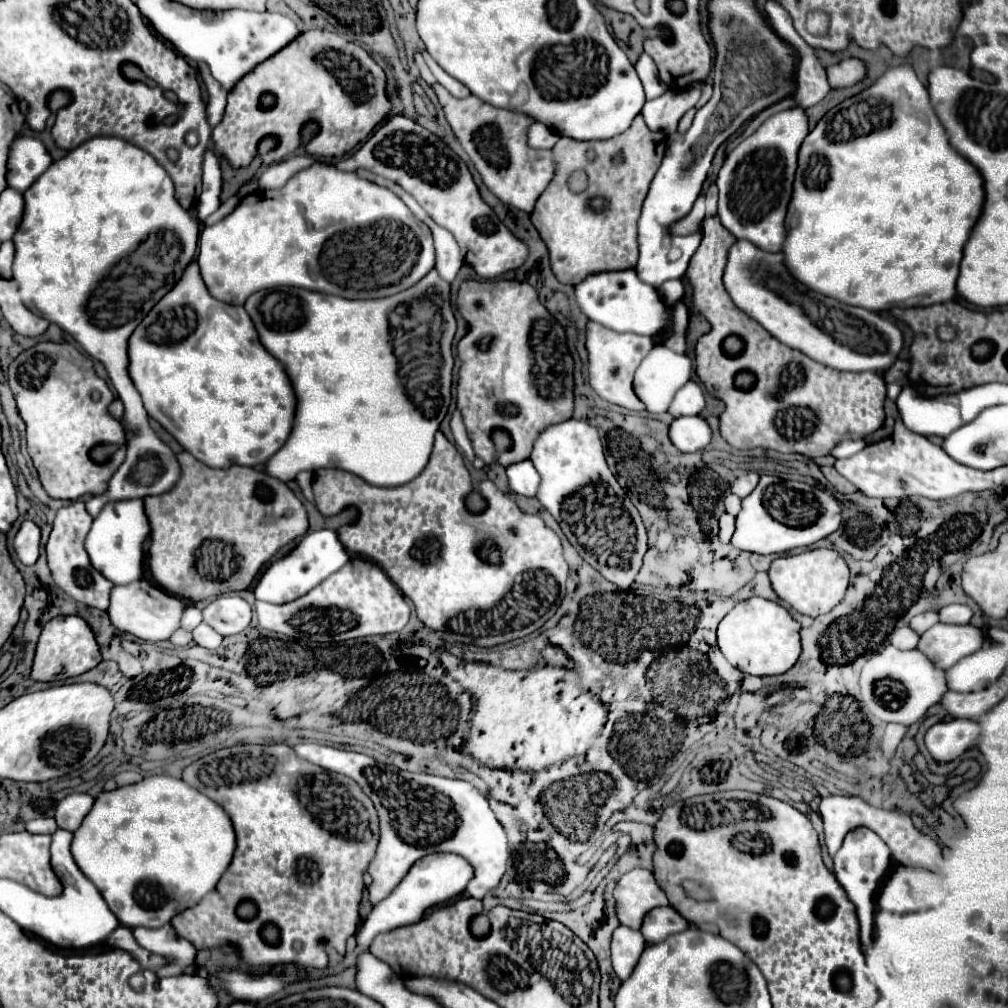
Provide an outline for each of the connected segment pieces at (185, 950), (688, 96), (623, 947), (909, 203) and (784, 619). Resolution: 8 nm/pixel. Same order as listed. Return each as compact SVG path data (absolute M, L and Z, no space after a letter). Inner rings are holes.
M136 928L136 942L160 956L170 956L174 962L160 968L158 976L180 976L184 974L196 958L196 948L188 942L176 936L174 930L140 930Z
M692 82L686 88L668 90L654 100L646 100L642 108L644 122L650 130L674 134L678 120L696 106L700 98L700 82Z
M618 926L612 934L612 968L620 980L626 980L634 966L638 964L638 958L644 950L646 942L644 936L638 930Z
M900 64L890 68L882 78L878 78L870 88L862 90L860 94L840 102L832 110L828 110L814 130L808 132L804 138L800 152L798 152L798 172L794 178L792 198L788 202L786 214L786 240L782 246L784 266L792 276L808 286L810 290L840 300L842 304L862 306L874 312L888 312L894 306L930 306L934 302L946 302L956 298L956 278L958 278L958 264L962 260L962 248L970 236L972 226L980 216L980 208L984 202L984 188L982 178L968 160L964 160L948 142L948 136L942 124L936 120L936 114L928 100L928 90L918 80L914 68L910 64ZM790 220L798 220L796 226L790 226Z
M750 598L738 602L718 626L718 646L726 660L752 676L784 674L800 656L800 624L776 602Z

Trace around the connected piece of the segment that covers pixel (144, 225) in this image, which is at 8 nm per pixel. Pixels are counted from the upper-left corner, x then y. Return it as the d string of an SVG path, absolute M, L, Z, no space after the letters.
M18 136L10 146L6 182L18 192L34 182L22 194L24 214L12 238L16 248L12 272L22 302L36 314L40 310L38 316L58 324L94 360L100 360L124 402L128 454L110 488L86 502L88 514L96 516L112 500L168 492L182 470L172 448L148 424L140 394L126 372L126 340L196 256L196 220L174 198L166 170L142 148L114 136L90 138L56 162L40 140Z

